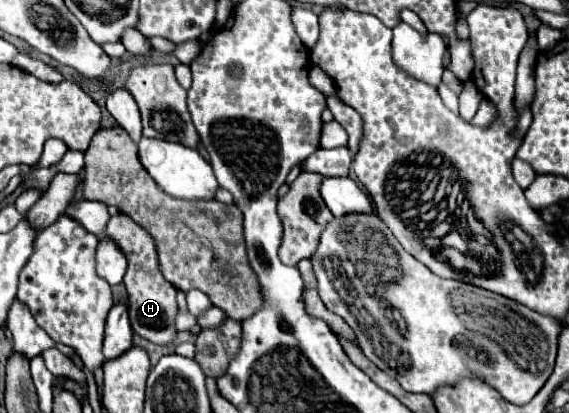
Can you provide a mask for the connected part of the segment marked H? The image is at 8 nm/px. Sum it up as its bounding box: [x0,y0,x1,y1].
[104,214,178,344]

